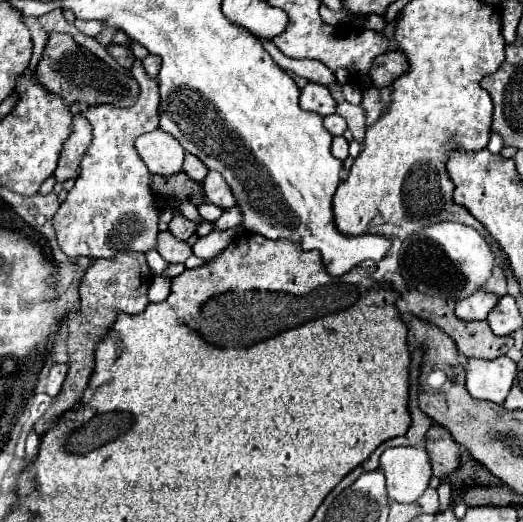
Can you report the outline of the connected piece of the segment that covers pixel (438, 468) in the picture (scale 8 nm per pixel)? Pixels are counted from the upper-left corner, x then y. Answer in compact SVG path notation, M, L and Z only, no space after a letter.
M432 425L426 433L426 441L424 447L430 455L430 463L432 463L432 473L436 477L446 477L452 471L458 469L460 463L460 445L452 439L452 435L440 427L440 425Z

